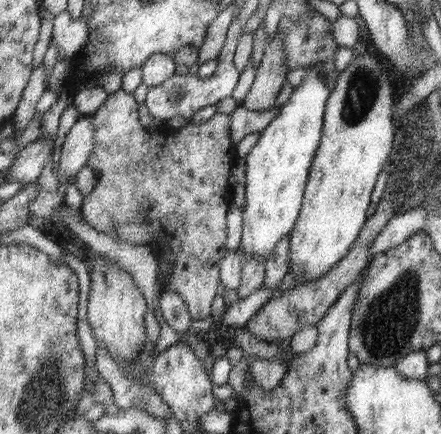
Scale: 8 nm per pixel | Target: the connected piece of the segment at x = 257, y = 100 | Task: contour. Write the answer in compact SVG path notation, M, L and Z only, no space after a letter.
M281 28L275 30L273 38L268 40L263 60L258 67L255 82L247 98L242 102L249 110L265 112L274 109L289 74L287 66L287 46L281 36Z

